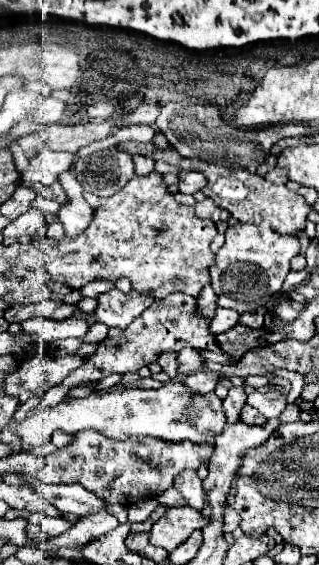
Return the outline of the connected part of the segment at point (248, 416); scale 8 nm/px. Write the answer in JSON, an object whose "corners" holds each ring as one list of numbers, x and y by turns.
{"corners":[[245,405,243,411,241,411,241,421,243,423,249,423,249,425,263,425,267,419,251,405]]}

